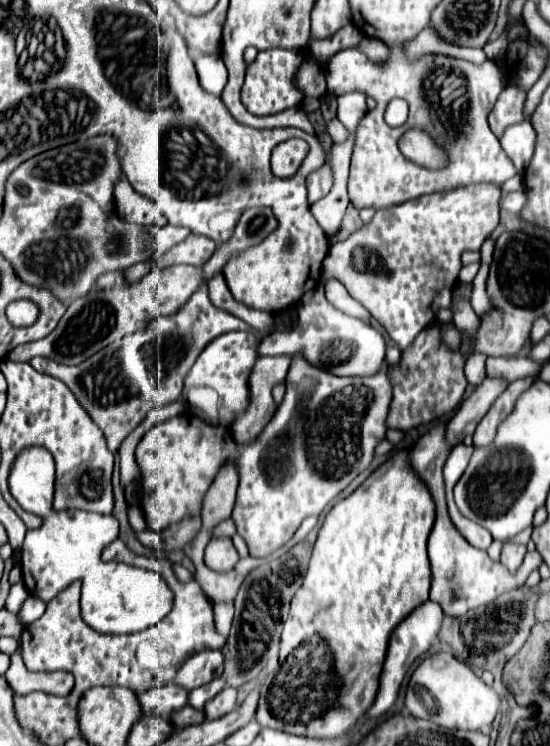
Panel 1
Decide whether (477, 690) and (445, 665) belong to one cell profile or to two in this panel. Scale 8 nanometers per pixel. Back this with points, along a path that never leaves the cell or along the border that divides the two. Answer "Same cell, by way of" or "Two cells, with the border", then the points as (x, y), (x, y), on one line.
Same cell, by way of (461, 675)

